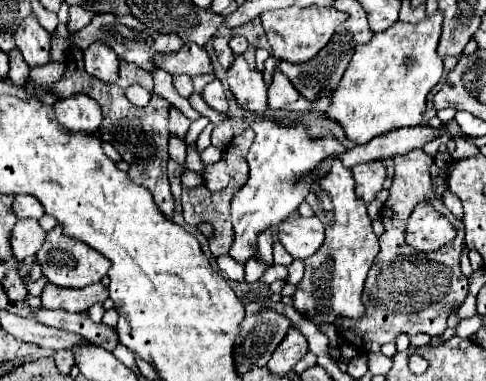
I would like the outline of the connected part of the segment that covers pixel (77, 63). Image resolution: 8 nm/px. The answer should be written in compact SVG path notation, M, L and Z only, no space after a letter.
M70 48L68 58L66 58L66 70L62 74L62 78L52 86L52 94L58 98L68 98L72 94L88 94L92 96L100 106L102 106L102 126L98 130L100 138L104 142L110 142L120 156L130 164L128 176L134 184L140 184L144 188L148 188L154 196L154 202L158 204L158 208L172 218L174 212L174 200L170 194L170 184L168 184L168 176L166 176L166 164L168 164L168 138L170 138L170 130L168 130L168 112L170 112L170 102L152 94L152 100L148 106L138 108L134 106L128 98L126 98L126 88L130 84L140 84L146 90L152 92L154 88L154 78L150 72L138 68L136 64L130 64L126 60L120 60L120 78L112 84L106 84L94 76L90 76L84 68L82 62L82 50L80 48Z

